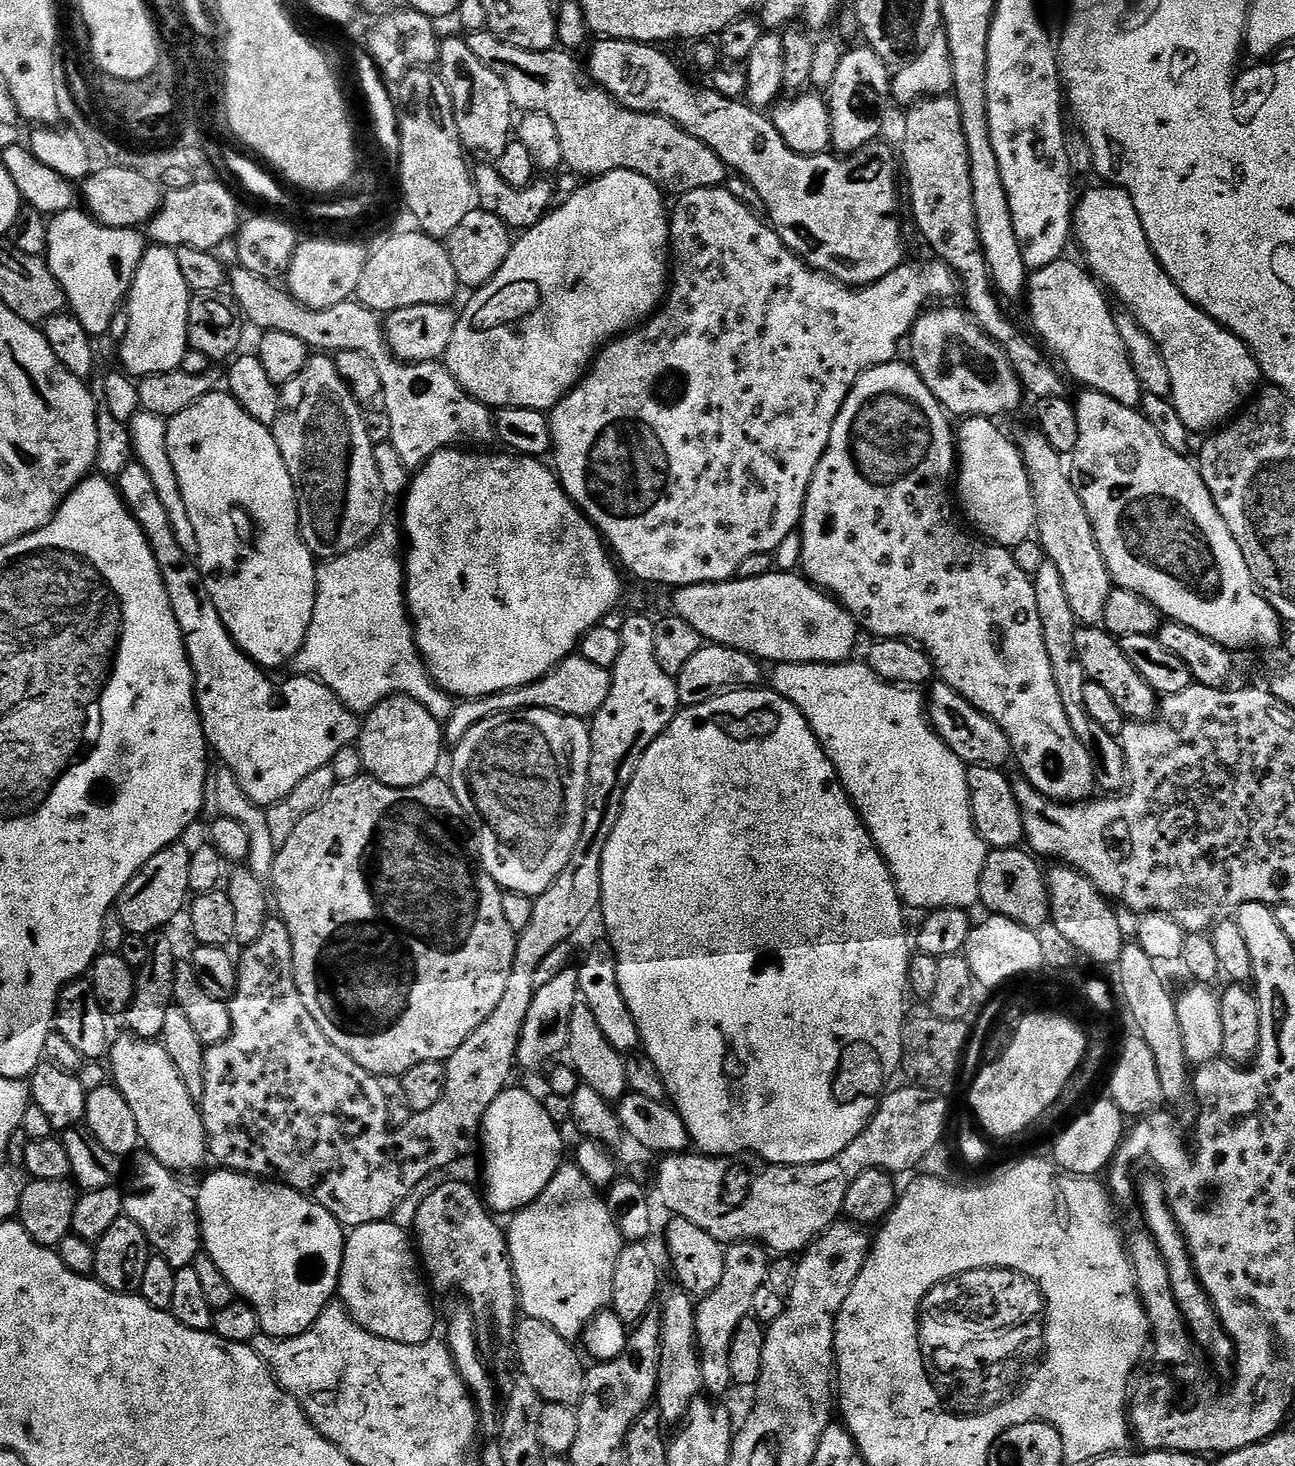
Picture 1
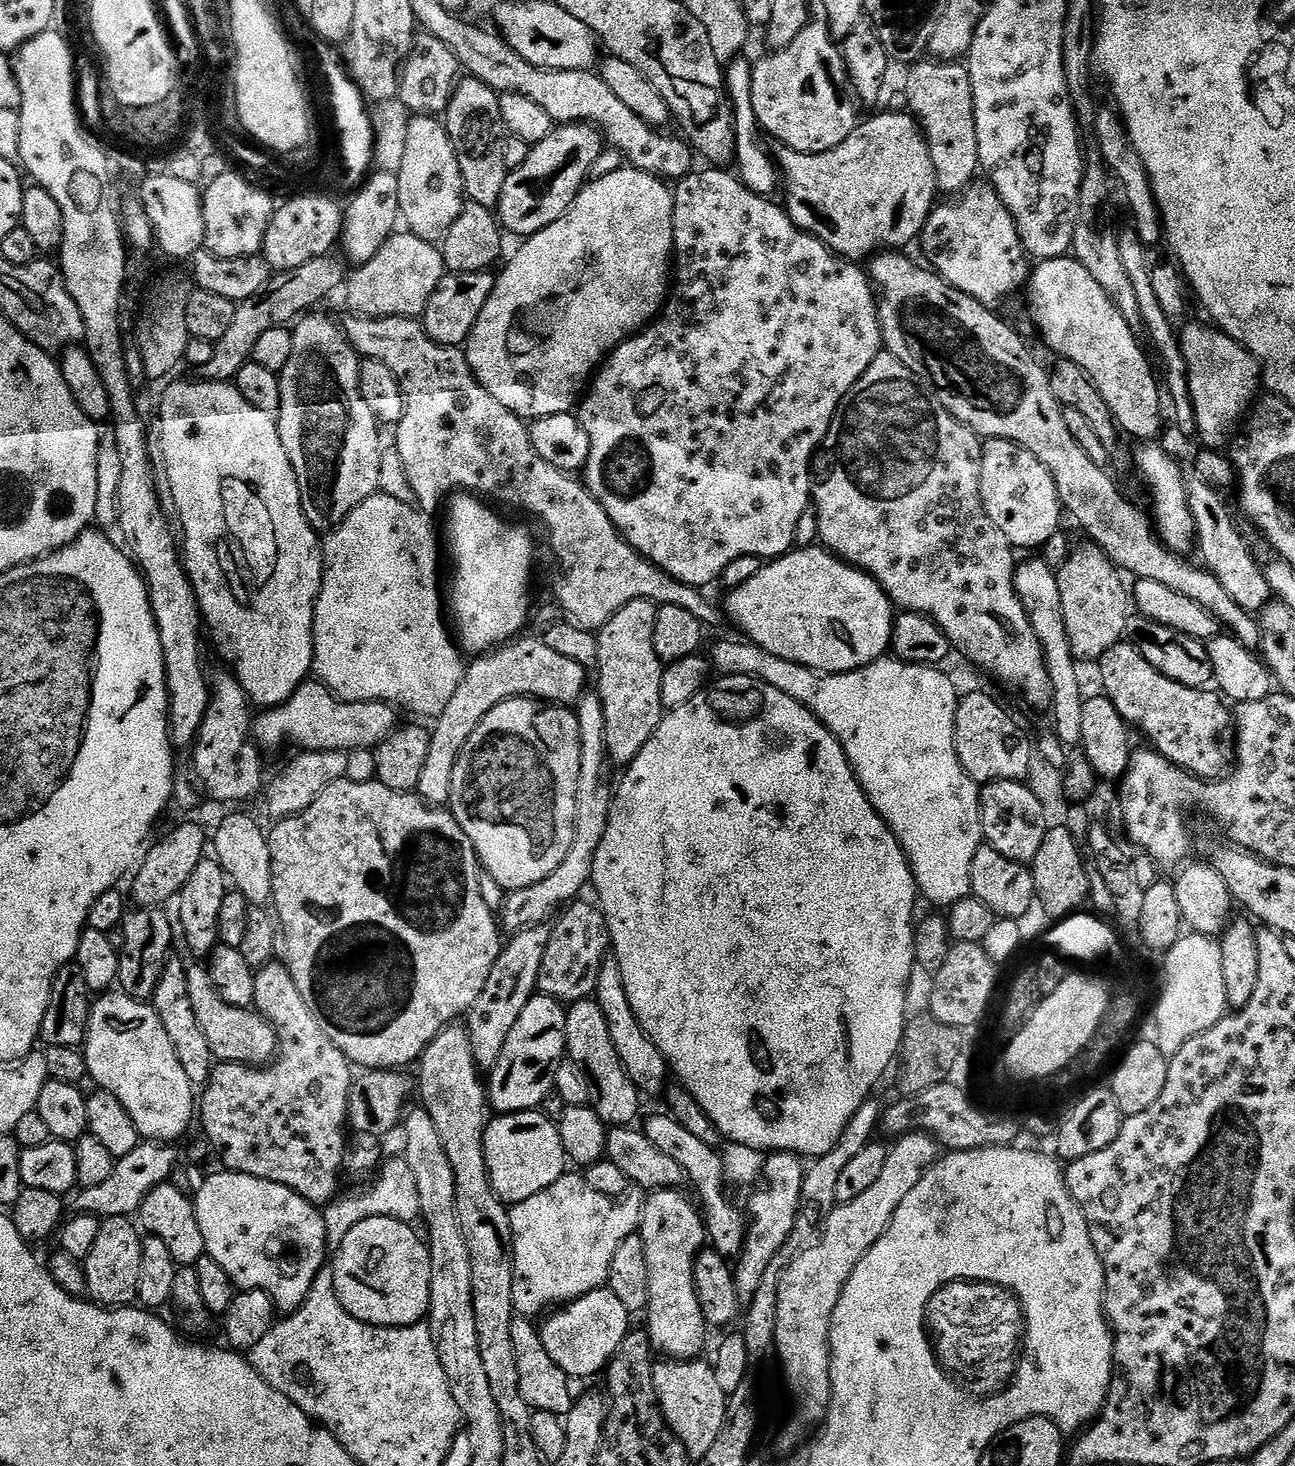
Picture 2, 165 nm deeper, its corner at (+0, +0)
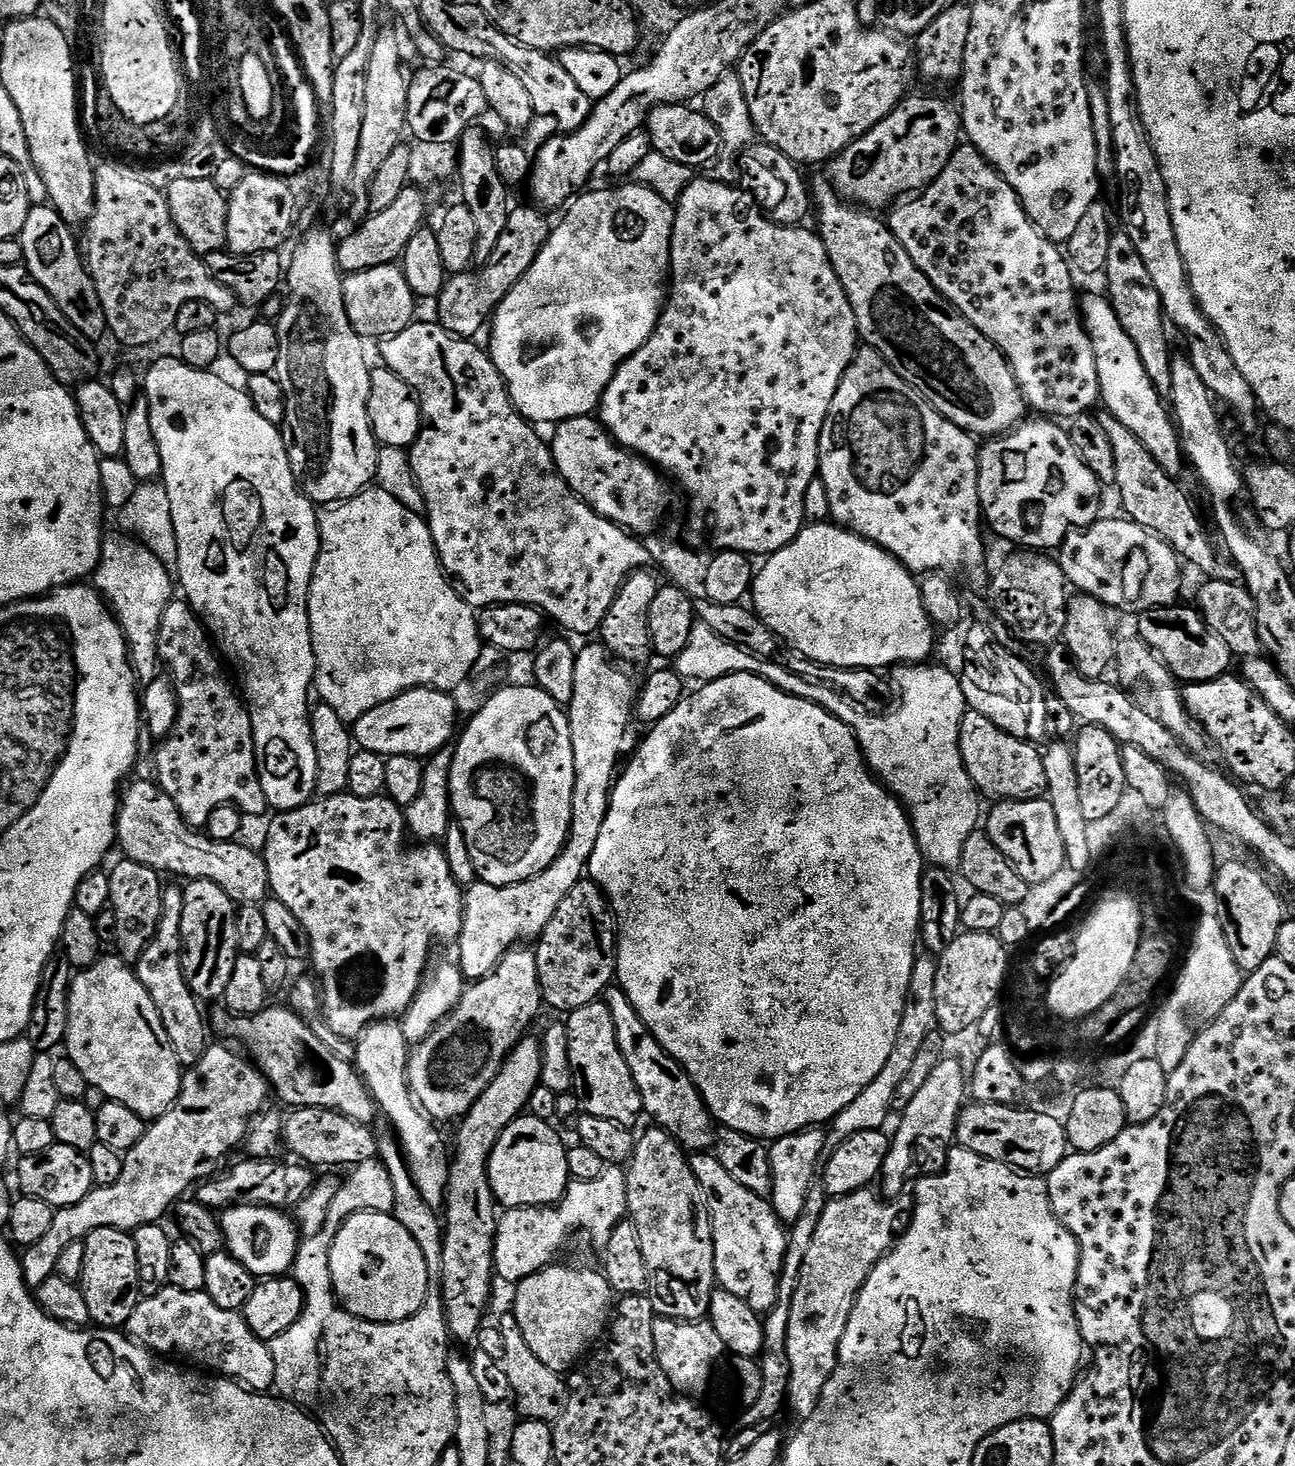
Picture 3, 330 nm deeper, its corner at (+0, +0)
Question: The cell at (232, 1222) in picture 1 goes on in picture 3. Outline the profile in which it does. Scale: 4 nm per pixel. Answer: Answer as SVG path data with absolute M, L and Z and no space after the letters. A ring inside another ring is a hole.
M240 1204L237 1208L223 1209L219 1222L224 1230L226 1251L238 1258L238 1262L242 1262L242 1266L246 1266L253 1276L275 1278L292 1272L302 1237L296 1220L287 1211Z

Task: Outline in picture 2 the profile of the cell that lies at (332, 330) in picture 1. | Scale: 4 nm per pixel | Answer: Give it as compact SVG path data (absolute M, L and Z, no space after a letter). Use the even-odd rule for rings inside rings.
M348 314L342 320L344 337L352 343L352 348L361 357L377 360L386 366L398 378L404 395L404 413L399 424L395 425L396 440L394 446L402 458L406 478L414 489L414 498L421 512L436 514L453 494L461 490L479 494L497 505L517 508L528 516L540 520L548 531L548 548L556 555L556 564L561 576L556 580L556 600L569 612L571 623L590 633L599 632L622 606L635 600L648 600L651 604L673 604L682 606L698 618L700 623L711 626L722 620L722 612L715 608L699 588L692 588L678 578L667 576L658 566L654 566L641 554L635 552L624 541L624 535L610 522L610 514L579 479L569 473L550 466L546 458L538 458L538 450L530 442L528 424L516 416L494 394L490 394L476 380L468 364L467 355L459 347L447 348L434 342L426 334L423 323L411 316L357 316Z

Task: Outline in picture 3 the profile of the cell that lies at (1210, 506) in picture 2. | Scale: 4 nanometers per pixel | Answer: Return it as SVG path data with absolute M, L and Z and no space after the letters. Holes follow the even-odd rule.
M1123 230L1113 231L1108 247L1108 260L1104 271L1104 279L1108 282L1108 299L1112 308L1118 314L1122 328L1126 330L1131 340L1138 348L1139 357L1150 380L1158 390L1161 399L1169 399L1173 390L1172 361L1170 344L1168 342L1168 326L1161 306L1158 290L1154 287L1153 278L1150 277L1149 268L1134 247L1133 239Z

